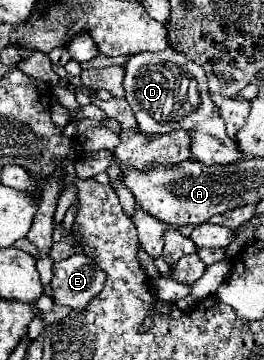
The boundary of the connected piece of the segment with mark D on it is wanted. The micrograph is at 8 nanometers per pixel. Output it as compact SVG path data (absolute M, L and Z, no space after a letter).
M165 48L163 52L141 52L125 64L125 100L131 104L141 134L169 134L173 130L191 130L193 158L207 166L227 166L243 158L235 142L225 134L225 124L209 98L207 78L199 64L187 60L181 52Z

